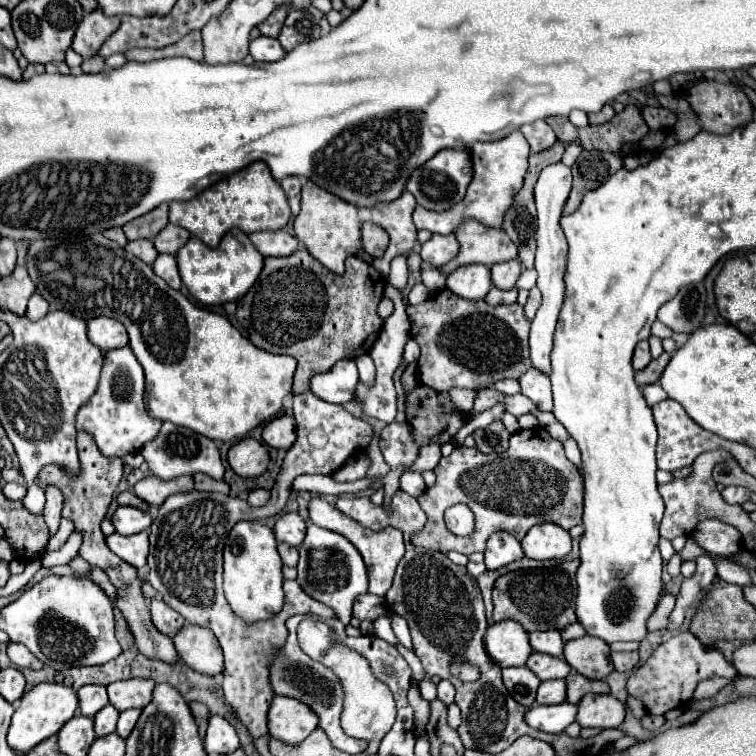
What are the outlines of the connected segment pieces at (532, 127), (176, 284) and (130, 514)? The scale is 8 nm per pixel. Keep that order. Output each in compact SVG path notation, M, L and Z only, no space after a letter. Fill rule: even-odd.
M537 120L535 124L525 124L525 126L521 126L521 132L523 132L525 140L529 142L533 154L541 152L545 148L551 148L557 142L555 132L549 128L549 124L545 120Z
M159 254L155 264L153 264L153 270L157 276L161 276L171 288L179 290L181 288L181 276L179 276L179 268L177 268L177 262L175 262L175 256L169 256L169 254Z
M119 506L111 518L115 530L123 536L131 536L137 532L143 532L151 526L151 516L149 512L143 512L139 508L131 506Z

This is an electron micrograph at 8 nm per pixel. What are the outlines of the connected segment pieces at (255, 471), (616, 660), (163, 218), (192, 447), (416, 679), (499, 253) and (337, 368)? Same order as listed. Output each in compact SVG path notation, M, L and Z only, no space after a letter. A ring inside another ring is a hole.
M245 438L245 440L239 440L229 450L227 460L229 460L231 468L235 470L235 474L239 474L243 478L255 478L267 470L269 450L265 444L253 440L253 438Z
M611 652L611 660L615 664L615 670L619 672L629 672L637 666L639 654L637 652Z
M161 204L153 212L147 212L145 216L139 216L137 220L131 220L129 224L125 224L123 230L129 240L139 240L139 238L153 240L167 224L169 224L167 204Z
M163 422L155 440L145 444L141 454L143 454L145 462L149 464L151 472L155 476L159 476L161 480L171 480L171 478L177 478L183 474L197 474L197 472L203 472L215 480L223 480L223 476L225 476L225 466L221 462L221 454L217 450L217 446L213 444L213 440L209 440L207 436L201 436L189 428L175 426L171 422Z
M398 643L396 645L396 648L398 649L399 653L404 657L404 659L407 661L412 670L412 685L418 686L419 682L421 682L424 676L424 669L421 664L421 661L414 652L409 651L401 643Z
M463 220L457 226L455 238L461 244L459 256L445 264L445 272L451 274L455 268L463 264L485 264L493 266L497 262L517 258L517 246L509 240L503 228L485 228L485 224L477 224L477 220Z
M339 360L329 372L313 376L311 392L331 404L347 404L355 400L359 376L353 360Z

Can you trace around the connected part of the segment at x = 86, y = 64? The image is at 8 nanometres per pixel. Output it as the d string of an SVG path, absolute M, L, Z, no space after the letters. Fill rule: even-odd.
M96 55L91 58L84 59L81 65L81 70L84 73L99 73L104 70L104 67L105 59Z

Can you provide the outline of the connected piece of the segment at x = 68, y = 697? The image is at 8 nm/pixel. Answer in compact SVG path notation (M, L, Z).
M37 684L33 690L23 694L21 704L13 714L9 734L7 734L9 746L13 750L21 750L27 754L33 746L57 734L63 728L63 724L77 714L77 708L79 708L79 700L73 688L65 688L63 684Z

